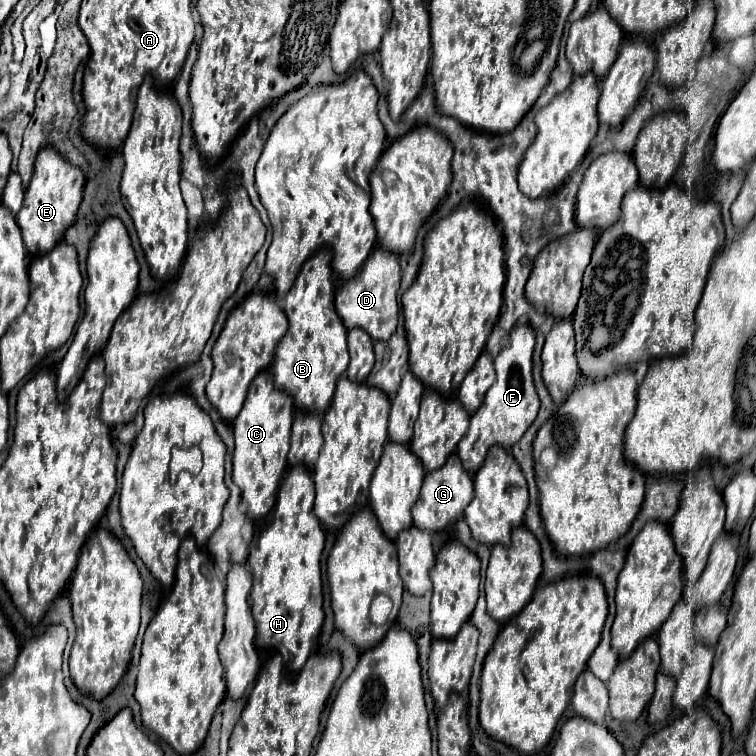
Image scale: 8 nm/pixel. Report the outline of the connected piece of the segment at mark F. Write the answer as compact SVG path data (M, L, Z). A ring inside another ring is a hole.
M519 322L509 334L509 346L503 348L503 352L499 352L499 356L495 358L497 380L487 392L483 406L471 416L469 432L457 446L457 456L463 460L463 464L467 464L467 468L471 468L471 474L475 474L475 470L483 466L493 446L501 448L513 446L515 442L521 440L521 436L537 418L539 396L535 392L533 372L531 372L533 346L535 346L535 336L531 332L531 326L527 322Z

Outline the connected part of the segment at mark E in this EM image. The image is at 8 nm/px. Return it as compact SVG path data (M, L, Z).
M43 148L35 160L35 172L25 192L23 208L17 214L17 224L23 232L23 242L29 254L43 256L63 240L65 230L75 222L77 208L83 198L85 174L79 166L69 164L55 148Z

